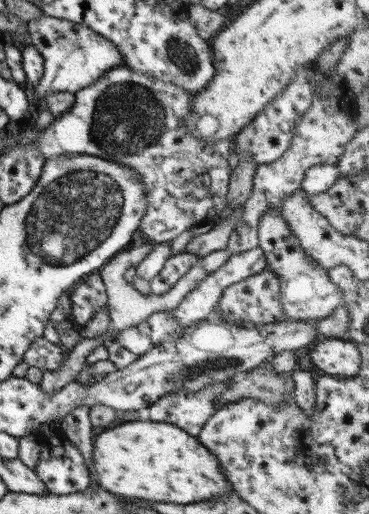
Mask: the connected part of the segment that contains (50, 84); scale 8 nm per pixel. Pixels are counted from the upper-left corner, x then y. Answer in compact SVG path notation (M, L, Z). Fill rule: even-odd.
M41 16L27 21L26 25L31 44L43 58L41 78L33 87L34 96L39 101L55 92L74 94L77 90L95 83L105 71L124 65L116 47L84 24Z

